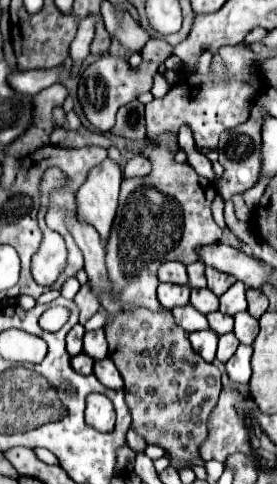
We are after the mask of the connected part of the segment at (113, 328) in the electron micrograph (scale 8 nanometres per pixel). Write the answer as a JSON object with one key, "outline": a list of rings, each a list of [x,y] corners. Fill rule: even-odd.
{"outline":[[[122,305],[116,315],[106,317],[106,339],[110,347],[110,357],[118,367],[124,379],[126,403],[132,415],[134,431],[144,437],[148,445],[160,445],[166,455],[178,461],[182,467],[192,467],[196,459],[200,459],[200,445],[208,437],[208,419],[218,403],[218,395],[222,389],[220,371],[216,365],[204,361],[190,345],[188,333],[176,325],[172,311],[160,309],[150,311],[146,307],[130,307]]]}

